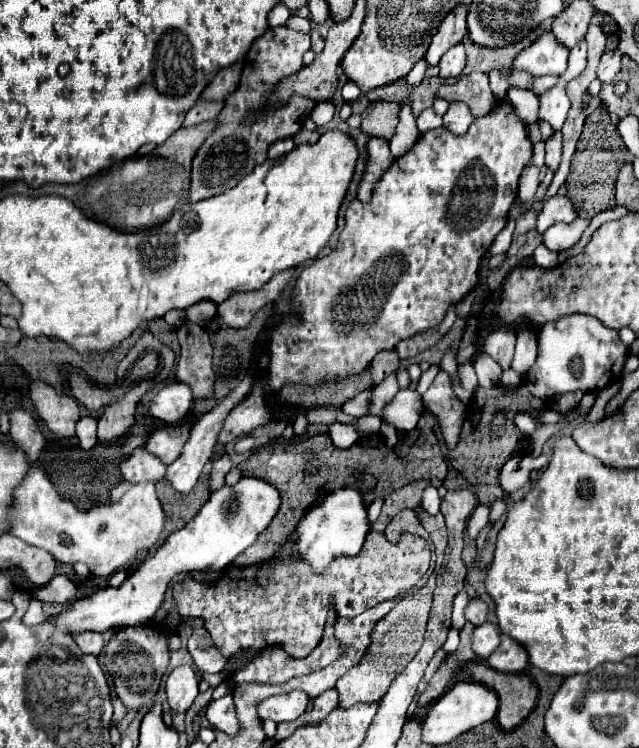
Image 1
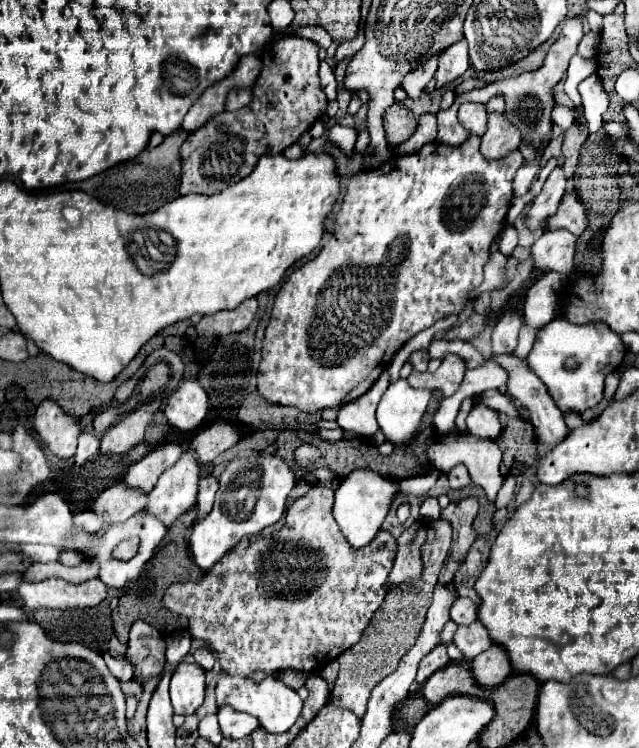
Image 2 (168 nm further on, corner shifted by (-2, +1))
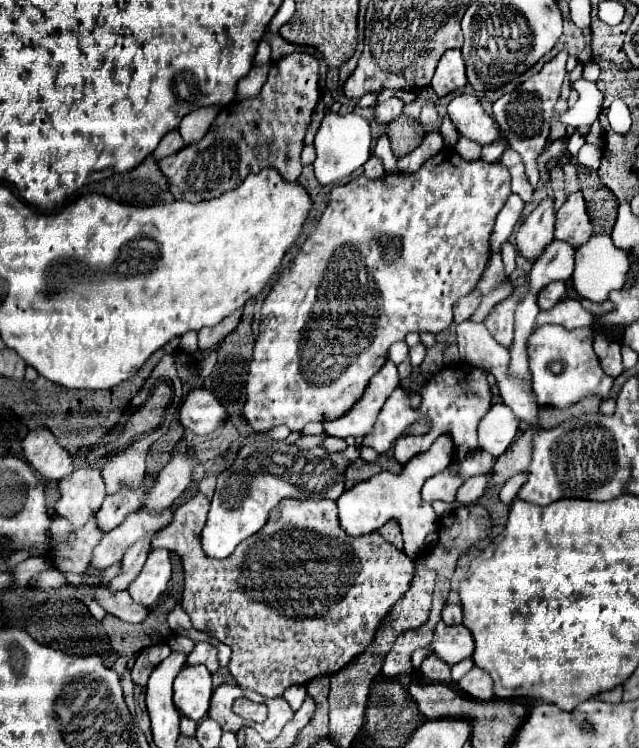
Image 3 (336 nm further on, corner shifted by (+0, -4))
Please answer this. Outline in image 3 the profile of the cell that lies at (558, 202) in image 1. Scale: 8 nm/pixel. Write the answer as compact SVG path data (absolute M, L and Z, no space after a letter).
M582 193L568 195L566 203L556 213L556 237L580 247L594 233L590 217L586 213L586 203Z

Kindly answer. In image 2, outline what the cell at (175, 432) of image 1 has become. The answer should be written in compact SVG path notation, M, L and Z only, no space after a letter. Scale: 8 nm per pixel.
M164 442L156 448L152 448L142 460L134 462L128 470L128 474L124 476L124 482L132 488L140 488L140 490L152 490L152 486L156 484L156 480L160 478L160 474L172 466L180 454L184 452L180 442Z

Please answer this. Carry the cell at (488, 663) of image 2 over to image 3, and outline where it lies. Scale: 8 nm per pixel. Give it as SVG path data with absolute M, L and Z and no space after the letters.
M474 667L468 675L464 675L458 681L458 687L468 693L472 699L478 701L490 701L494 699L494 691L492 691L492 679L486 671L480 671L480 667Z

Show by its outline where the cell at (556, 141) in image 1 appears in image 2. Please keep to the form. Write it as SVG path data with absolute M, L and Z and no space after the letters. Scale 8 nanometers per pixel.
M556 166L552 170L552 174L548 176L542 192L534 198L532 202L532 210L528 214L528 228L530 230L536 230L540 226L544 226L546 218L552 216L552 212L556 212L562 196L566 194L566 176L564 176L564 168L562 166Z

